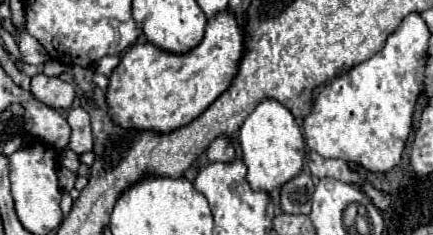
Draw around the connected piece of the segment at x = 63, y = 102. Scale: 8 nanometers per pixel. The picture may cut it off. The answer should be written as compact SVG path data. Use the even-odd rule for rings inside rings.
M44 73L32 77L32 95L52 109L70 109L74 101L74 88L60 77L48 77Z

